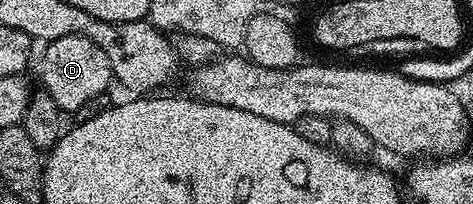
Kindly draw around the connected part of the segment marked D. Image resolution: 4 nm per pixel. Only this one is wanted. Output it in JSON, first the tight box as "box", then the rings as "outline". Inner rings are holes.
{"box":[40,35,114,111],"outline":[[[67,35],[57,38],[44,46],[45,54],[41,57],[40,84],[55,99],[62,111],[74,111],[95,95],[106,92],[114,80],[111,63],[107,63],[107,55],[91,39]]]}

